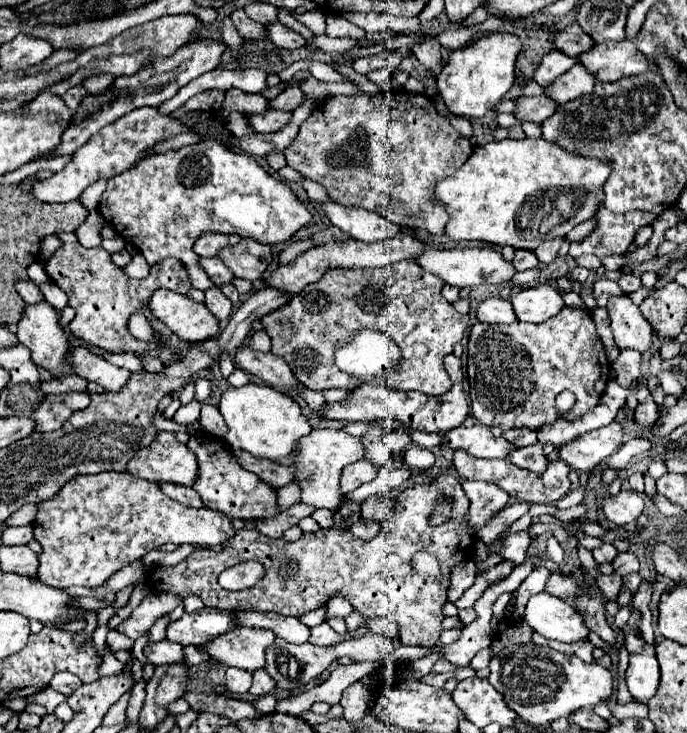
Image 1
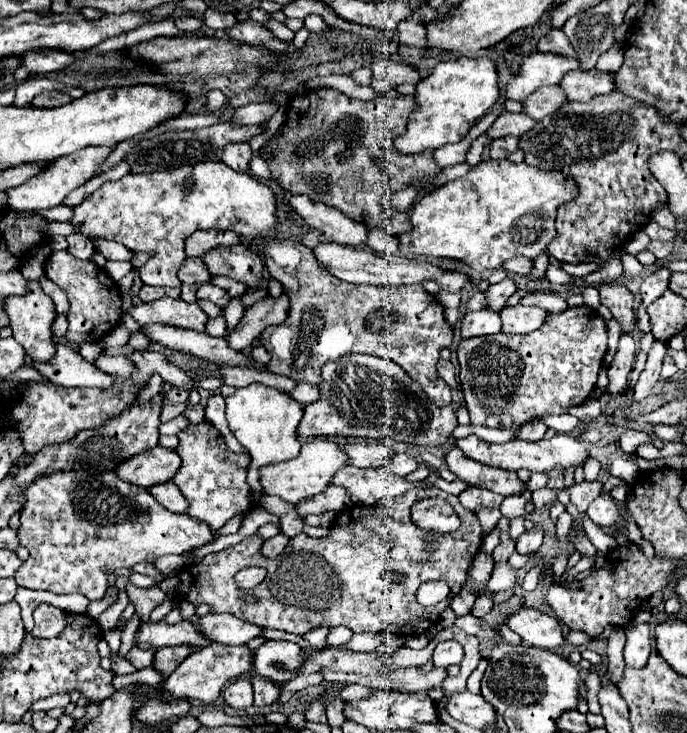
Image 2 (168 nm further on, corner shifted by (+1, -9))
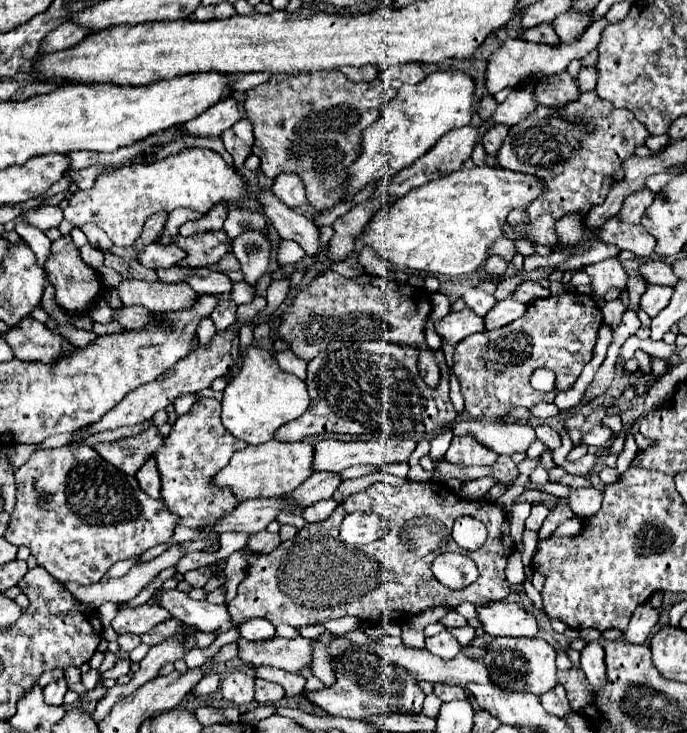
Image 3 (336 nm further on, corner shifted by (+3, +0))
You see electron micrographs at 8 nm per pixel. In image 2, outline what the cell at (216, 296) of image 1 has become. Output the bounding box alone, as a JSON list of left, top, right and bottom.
[206,316,226,336]

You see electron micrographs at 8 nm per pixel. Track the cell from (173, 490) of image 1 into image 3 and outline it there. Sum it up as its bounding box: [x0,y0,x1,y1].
[136,459,160,499]

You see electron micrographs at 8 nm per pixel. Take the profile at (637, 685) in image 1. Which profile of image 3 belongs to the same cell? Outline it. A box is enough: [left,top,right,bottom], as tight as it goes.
[624,603,660,643]

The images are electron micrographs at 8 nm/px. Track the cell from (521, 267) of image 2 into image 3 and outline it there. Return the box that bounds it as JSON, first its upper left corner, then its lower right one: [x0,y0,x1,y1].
[484,255,508,277]

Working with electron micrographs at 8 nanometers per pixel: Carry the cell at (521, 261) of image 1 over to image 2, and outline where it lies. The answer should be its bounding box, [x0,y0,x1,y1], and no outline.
[488,276,518,310]

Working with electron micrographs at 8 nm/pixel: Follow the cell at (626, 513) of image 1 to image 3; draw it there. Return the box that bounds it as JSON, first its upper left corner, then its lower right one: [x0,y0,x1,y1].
[568,487,602,517]

